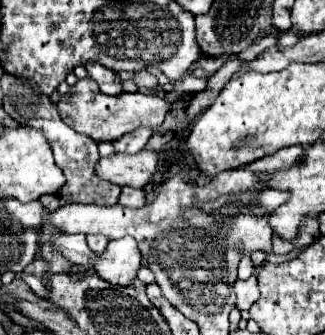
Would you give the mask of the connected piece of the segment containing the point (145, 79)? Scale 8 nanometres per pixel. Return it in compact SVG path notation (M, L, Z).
M144 68L144 70L134 72L132 80L134 80L134 82L136 82L136 86L140 86L140 88L152 88L152 86L156 86L156 84L158 84L158 78L156 78L154 74L150 74L146 68Z

